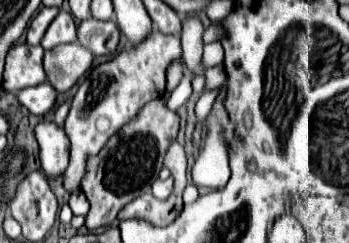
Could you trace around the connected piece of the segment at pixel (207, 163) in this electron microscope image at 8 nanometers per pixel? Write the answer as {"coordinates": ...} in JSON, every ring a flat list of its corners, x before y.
{"coordinates":[[225,86,217,96,211,114,207,116,207,140,205,146,193,166,193,182,199,188,223,188,229,182,229,142,233,140,233,122,229,120,223,100,225,100]]}

